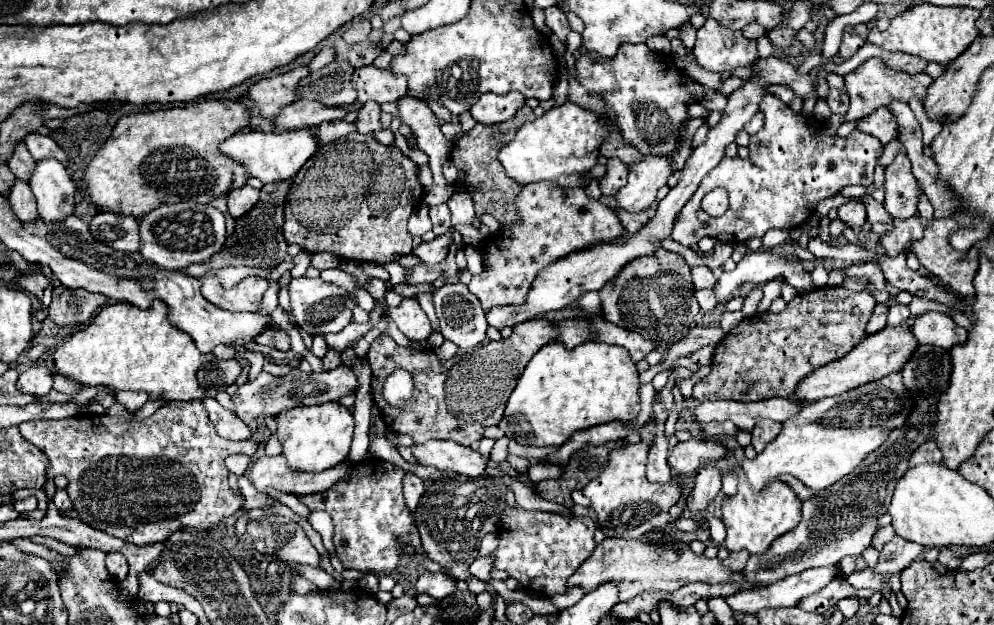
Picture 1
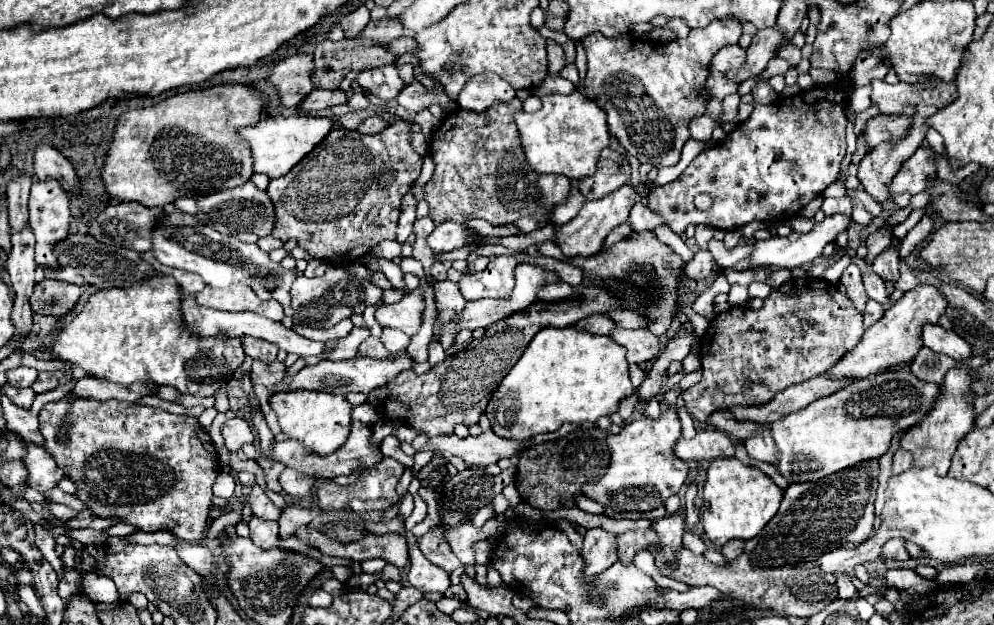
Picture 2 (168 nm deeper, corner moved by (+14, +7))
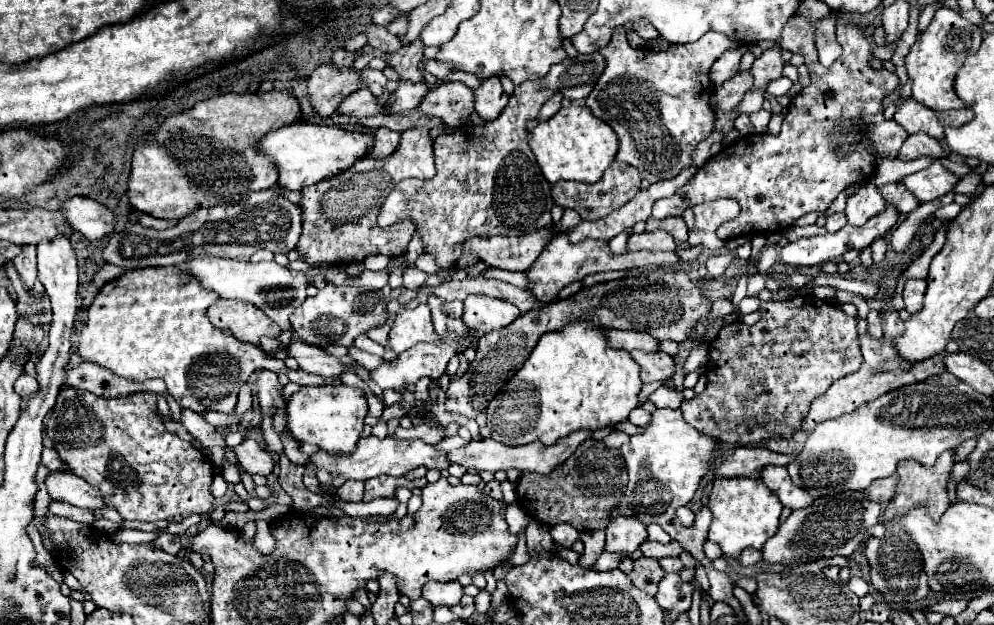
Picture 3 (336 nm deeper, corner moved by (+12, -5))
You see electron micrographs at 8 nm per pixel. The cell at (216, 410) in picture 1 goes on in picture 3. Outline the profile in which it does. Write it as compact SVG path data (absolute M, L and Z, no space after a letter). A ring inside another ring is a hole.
M246 437L240 445L232 447L232 451L236 453L240 465L242 465L250 475L254 475L254 473L258 473L258 475L268 475L268 473L272 471L272 467L274 467L272 457L270 457L264 449L260 449L260 445L258 445L254 439L250 439L250 437Z

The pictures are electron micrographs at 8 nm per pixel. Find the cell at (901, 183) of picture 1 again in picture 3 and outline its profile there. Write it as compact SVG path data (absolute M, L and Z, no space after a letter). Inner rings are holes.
M934 161L930 167L904 177L902 183L920 203L926 203L952 191L954 185L958 183L958 177L940 161Z

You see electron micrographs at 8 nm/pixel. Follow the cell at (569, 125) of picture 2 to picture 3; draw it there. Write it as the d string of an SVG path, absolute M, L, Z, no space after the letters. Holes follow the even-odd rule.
M574 105L568 109L560 109L548 121L538 123L530 131L528 143L536 155L542 175L550 181L550 185L556 185L562 179L582 183L600 181L618 151L616 133L612 131L612 127L606 125L602 119L594 117L592 113L588 113L588 107L574 107Z

